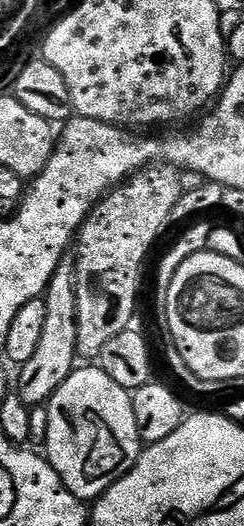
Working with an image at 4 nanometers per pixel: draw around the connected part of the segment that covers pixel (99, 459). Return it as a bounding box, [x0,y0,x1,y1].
[45,366,141,502]

